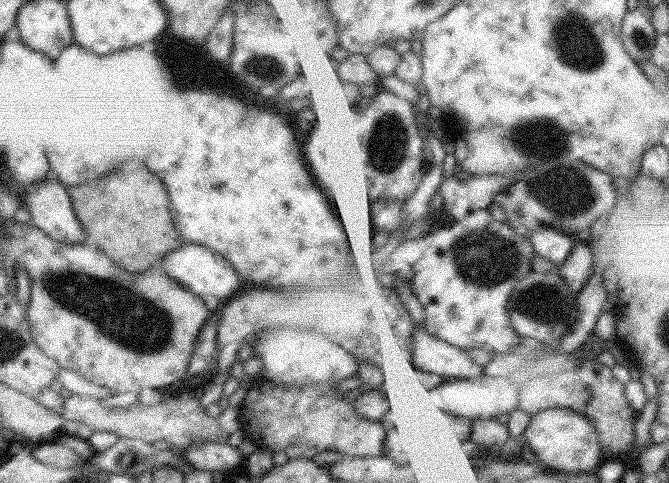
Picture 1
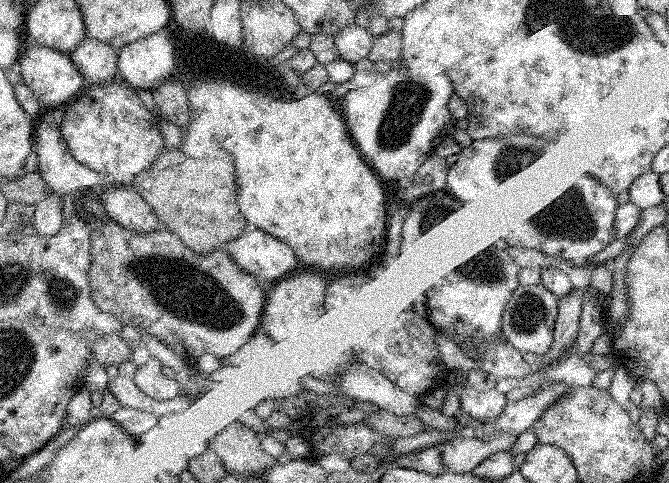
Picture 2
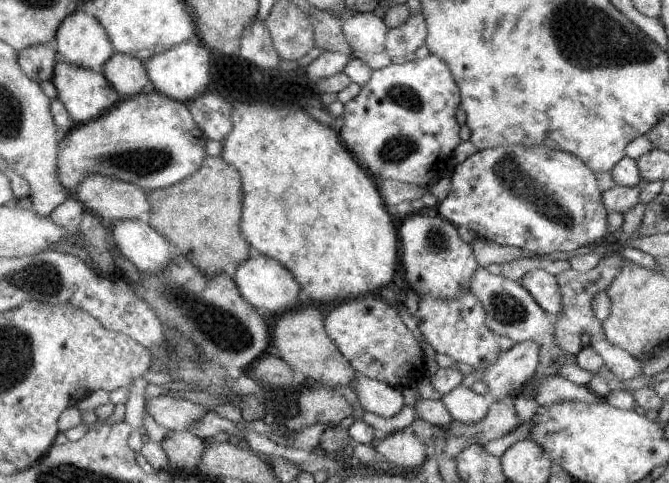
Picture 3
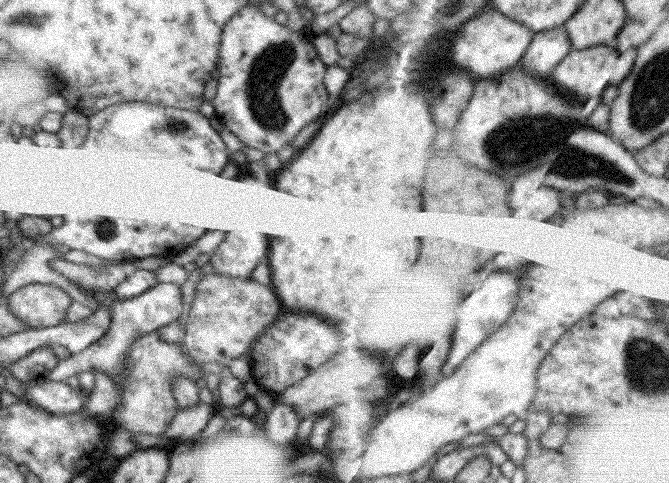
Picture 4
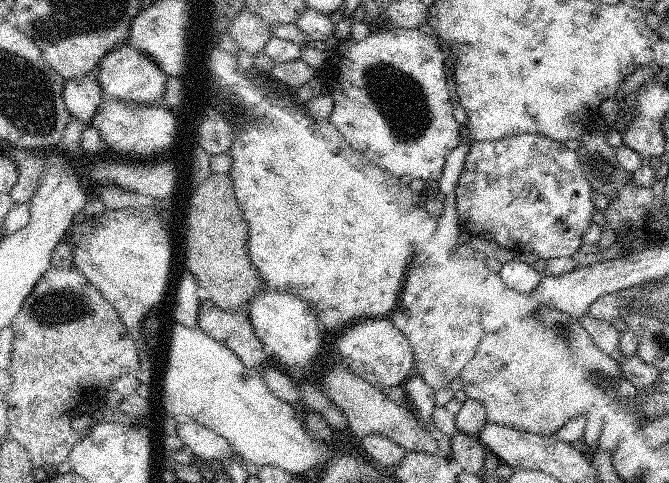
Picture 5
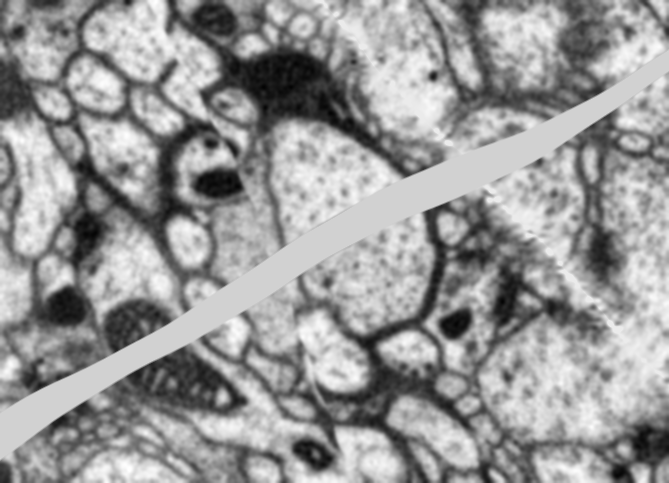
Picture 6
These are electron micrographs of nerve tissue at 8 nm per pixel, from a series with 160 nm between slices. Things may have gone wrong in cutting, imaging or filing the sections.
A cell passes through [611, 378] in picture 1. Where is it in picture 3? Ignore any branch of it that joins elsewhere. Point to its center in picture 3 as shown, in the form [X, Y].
[595, 443]

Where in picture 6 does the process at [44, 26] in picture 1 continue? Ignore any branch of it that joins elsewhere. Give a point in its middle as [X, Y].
[96, 86]

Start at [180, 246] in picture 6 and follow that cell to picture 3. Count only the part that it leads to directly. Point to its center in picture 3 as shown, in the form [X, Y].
[114, 200]

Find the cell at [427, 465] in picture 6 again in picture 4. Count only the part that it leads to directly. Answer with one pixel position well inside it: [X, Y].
[280, 426]

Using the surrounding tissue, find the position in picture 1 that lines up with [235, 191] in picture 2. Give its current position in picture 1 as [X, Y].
[183, 218]

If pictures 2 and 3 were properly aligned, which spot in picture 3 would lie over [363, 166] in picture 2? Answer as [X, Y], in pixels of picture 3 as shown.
[358, 184]

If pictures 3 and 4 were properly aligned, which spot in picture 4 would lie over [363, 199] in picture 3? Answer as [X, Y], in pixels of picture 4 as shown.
[317, 170]

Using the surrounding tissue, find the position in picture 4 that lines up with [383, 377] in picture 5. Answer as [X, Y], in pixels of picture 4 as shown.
[276, 377]

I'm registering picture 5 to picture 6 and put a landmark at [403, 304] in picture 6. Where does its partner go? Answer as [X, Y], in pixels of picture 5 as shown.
[384, 302]

